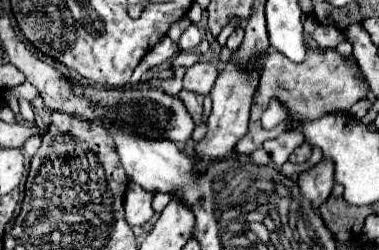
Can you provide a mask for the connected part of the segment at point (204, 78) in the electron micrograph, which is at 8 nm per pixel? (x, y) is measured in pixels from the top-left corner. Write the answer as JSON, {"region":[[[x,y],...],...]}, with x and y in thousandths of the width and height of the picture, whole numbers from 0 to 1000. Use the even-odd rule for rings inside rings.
{"region":[[[530,240],[530,248],[509,256],[504,272],[493,272],[493,288],[488,288],[488,304],[483,304],[483,344],[488,344],[488,360],[499,360],[499,368],[515,368],[515,376],[541,384],[541,376],[557,368],[573,296],[578,296],[578,288],[567,280],[567,264],[562,264],[557,248]]]}

